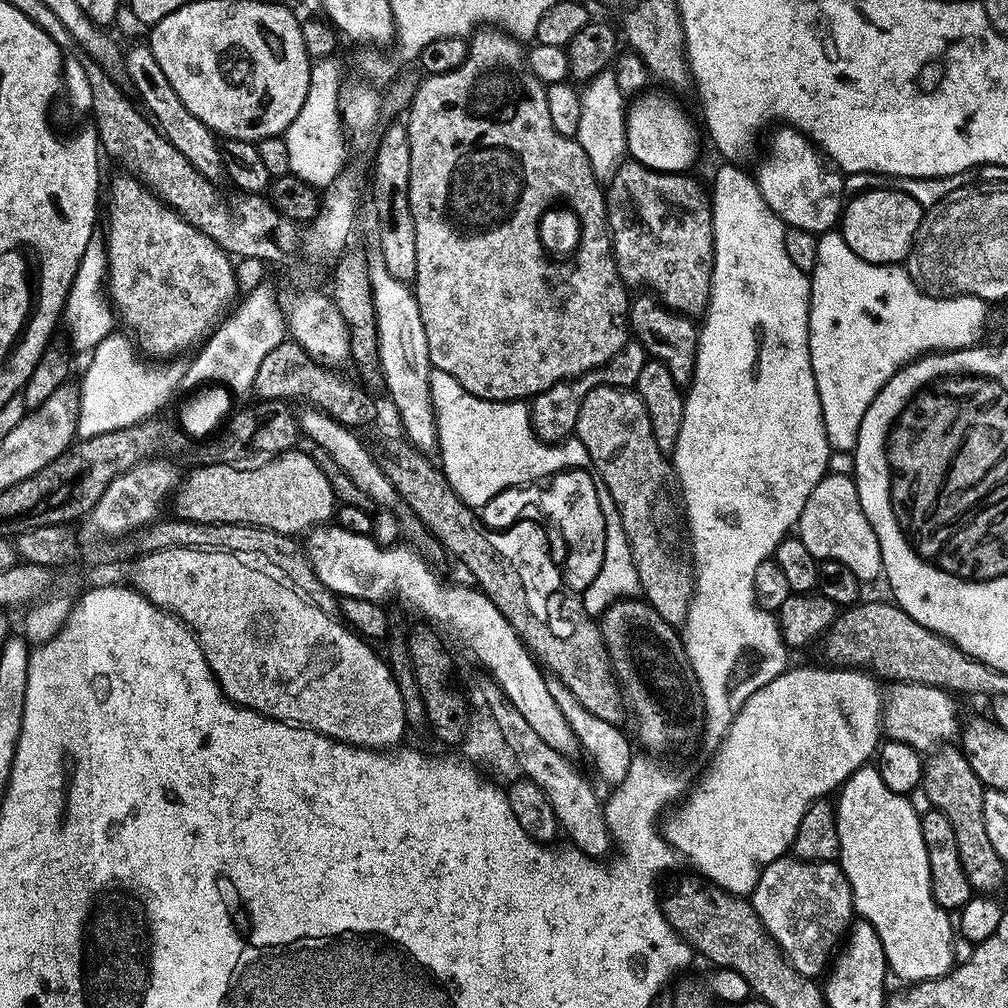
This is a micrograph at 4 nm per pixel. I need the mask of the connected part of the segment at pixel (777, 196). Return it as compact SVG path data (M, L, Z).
M780 126L776 133L768 140L768 153L760 164L760 169L754 172L754 179L762 198L768 203L768 208L779 220L783 220L789 228L806 230L823 234L833 231L839 225L841 215L846 203L844 196L845 173L833 166L826 159L825 153L821 152L803 132L791 126Z

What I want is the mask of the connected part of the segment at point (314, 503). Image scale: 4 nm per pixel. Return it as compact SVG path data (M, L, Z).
M300 451L283 452L254 470L201 463L176 488L175 515L182 520L211 524L253 524L293 538L327 525L338 511L336 491L311 454Z

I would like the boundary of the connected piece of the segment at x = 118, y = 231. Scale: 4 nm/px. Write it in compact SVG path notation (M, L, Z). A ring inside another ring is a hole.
M132 174L124 175L126 176L114 177L112 185L109 188L107 185L106 188L106 204L108 200L108 233L103 233L102 239L107 252L107 297L111 301L111 306L115 311L115 315L118 317L119 323L121 325L124 323L129 328L127 331L130 333L131 339L145 357L176 358L179 352L184 352L187 348L193 347L192 349L195 349L197 346L203 345L205 340L213 333L213 329L228 316L230 309L237 303L236 272L232 269L234 260L224 249L216 245L209 236L198 231L192 224L188 224L186 218L179 216L170 205L164 203L143 180Z

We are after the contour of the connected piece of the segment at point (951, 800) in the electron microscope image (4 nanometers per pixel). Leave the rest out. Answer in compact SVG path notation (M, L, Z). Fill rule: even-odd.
M940 746L927 757L924 766L922 792L930 798L935 811L946 814L950 818L950 826L954 826L954 838L958 841L958 854L962 858L962 868L970 878L970 886L977 893L992 894L995 888L1004 882L1006 862L994 850L990 837L986 835L986 817L982 798L986 785L980 781L978 774L970 766L967 756L956 746Z

